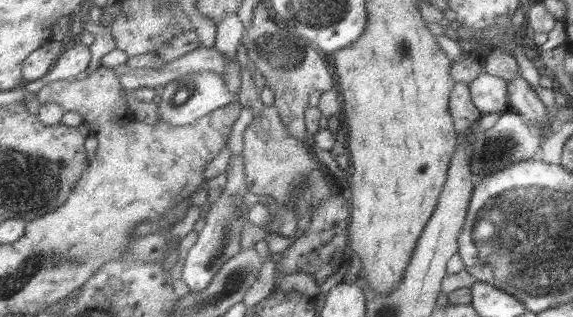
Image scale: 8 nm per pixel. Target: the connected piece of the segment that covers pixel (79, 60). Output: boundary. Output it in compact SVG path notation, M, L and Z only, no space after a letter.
M80 42L66 47L64 54L59 58L55 67L47 77L33 82L29 86L31 93L38 94L49 82L58 80L74 80L90 68L92 62L92 49Z

